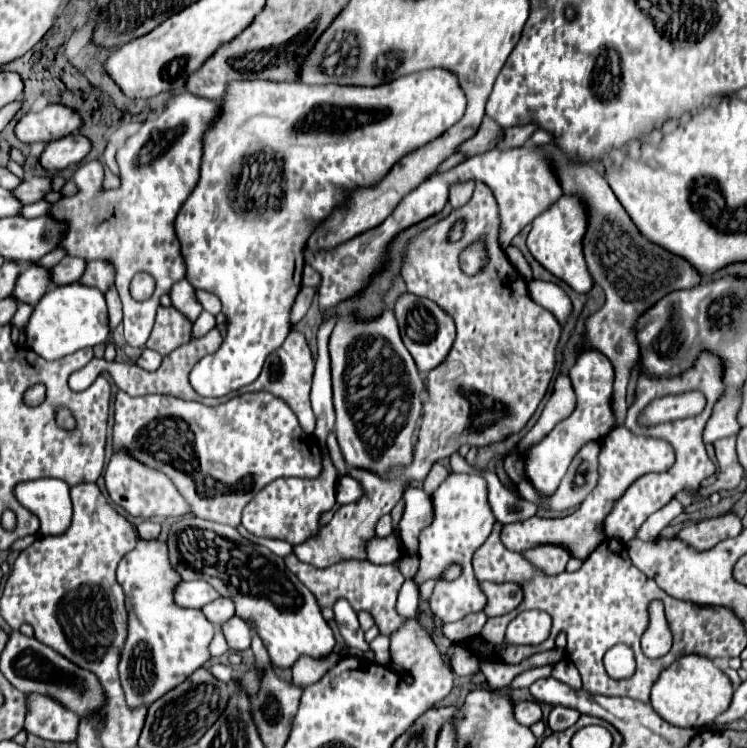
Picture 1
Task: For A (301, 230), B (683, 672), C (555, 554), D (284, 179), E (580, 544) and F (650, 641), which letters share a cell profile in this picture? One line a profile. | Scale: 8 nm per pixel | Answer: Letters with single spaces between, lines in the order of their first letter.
A D
B
C
E
F

